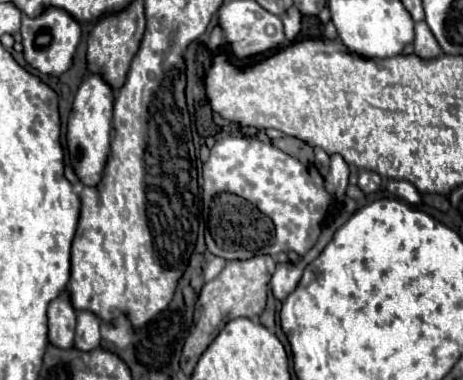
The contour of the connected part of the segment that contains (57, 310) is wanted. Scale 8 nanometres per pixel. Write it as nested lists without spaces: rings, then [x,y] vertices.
[[[68,291],[48,307],[48,343],[58,349],[70,349],[74,341],[76,311],[70,305]]]

